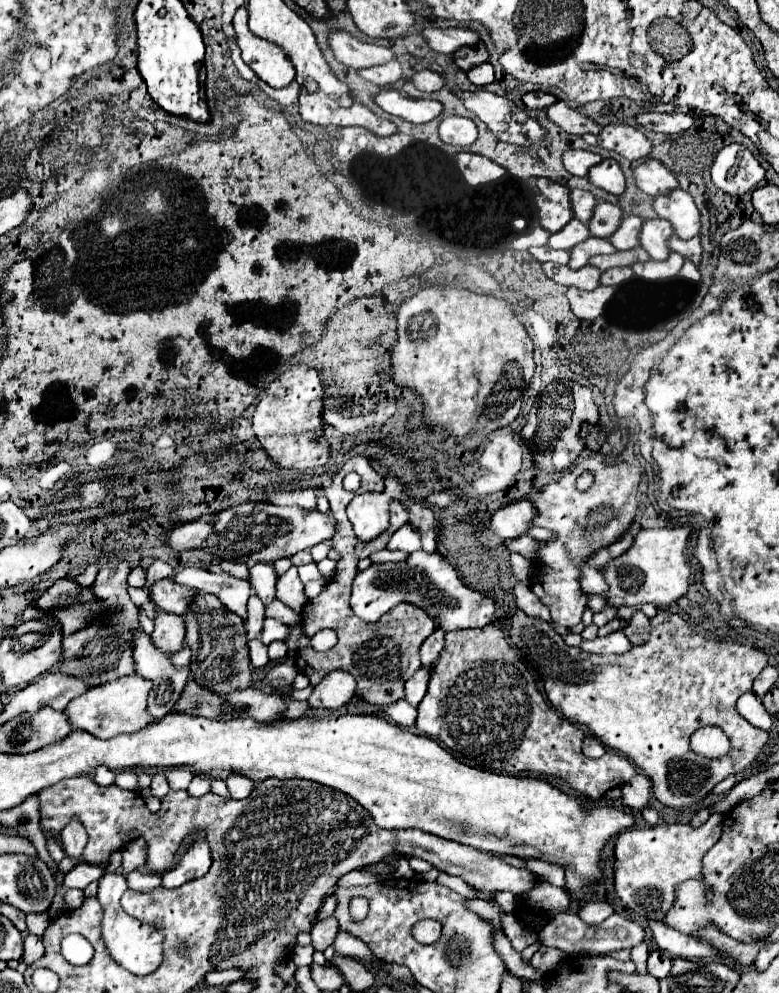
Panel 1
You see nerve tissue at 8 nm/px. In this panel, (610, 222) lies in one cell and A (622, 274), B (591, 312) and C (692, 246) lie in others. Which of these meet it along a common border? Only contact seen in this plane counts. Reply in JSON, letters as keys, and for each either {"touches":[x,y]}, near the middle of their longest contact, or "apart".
{"A":"apart","B":"apart","C":"apart"}

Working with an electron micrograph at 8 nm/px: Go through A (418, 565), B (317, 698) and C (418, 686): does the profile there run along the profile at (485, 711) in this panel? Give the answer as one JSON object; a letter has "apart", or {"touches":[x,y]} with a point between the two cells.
{"A":{"touches":[468,628]},"B":"apart","C":{"touches":[427,687]}}

